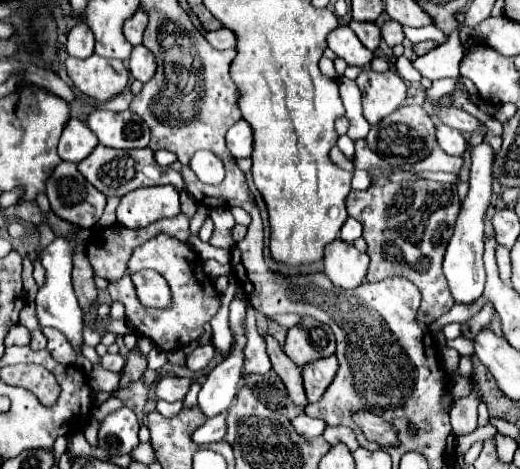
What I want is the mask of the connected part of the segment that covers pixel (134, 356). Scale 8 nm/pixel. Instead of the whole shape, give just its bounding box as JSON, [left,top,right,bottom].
[116,347,148,391]

